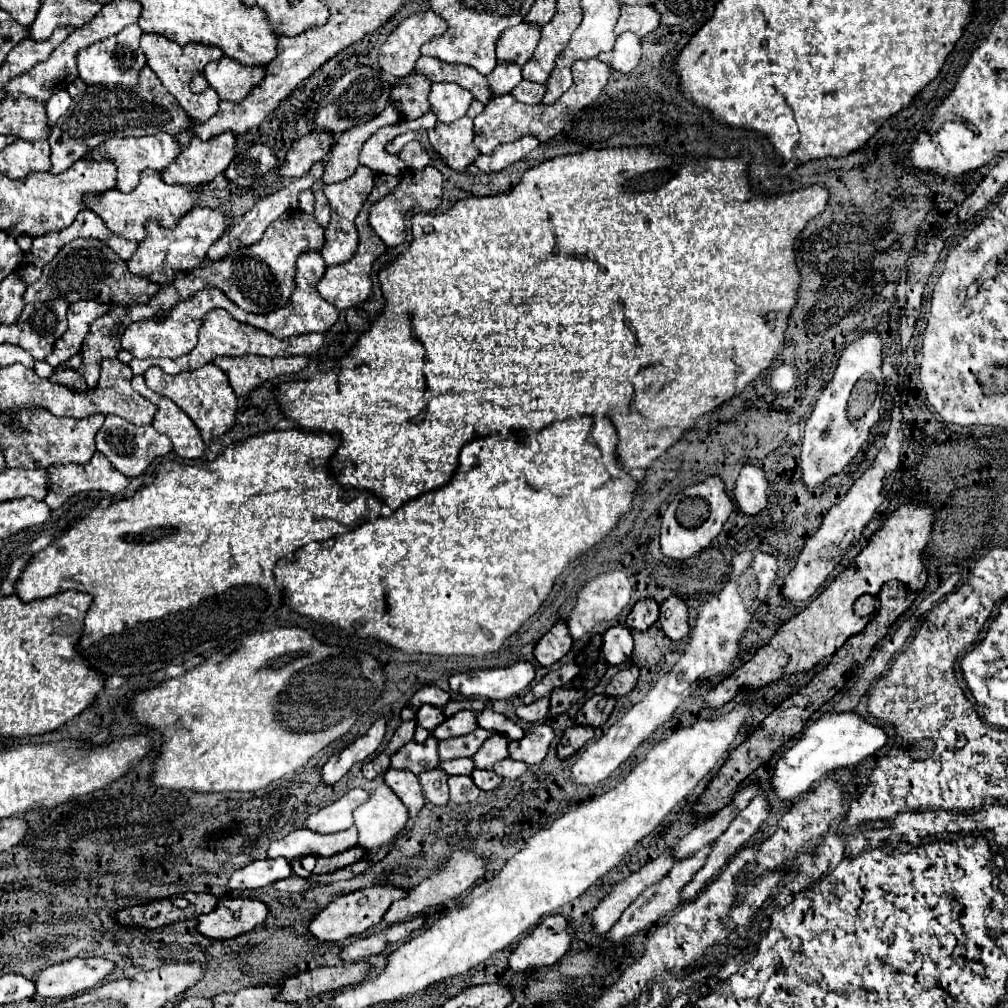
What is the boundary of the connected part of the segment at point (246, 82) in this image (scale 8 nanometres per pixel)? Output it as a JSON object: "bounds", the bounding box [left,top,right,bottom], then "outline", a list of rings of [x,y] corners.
{"bounds":[205,56,265,100],"outline":[[[223,56],[217,62],[209,62],[205,78],[221,100],[243,100],[251,88],[265,76],[265,66],[243,66],[241,62]]]}

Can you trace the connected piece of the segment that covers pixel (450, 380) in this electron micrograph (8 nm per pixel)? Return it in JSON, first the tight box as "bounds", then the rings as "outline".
{"bounds":[273,148,829,510],"outline":[[[603,148],[603,150],[589,150],[585,154],[577,154],[577,156],[557,156],[553,160],[547,160],[539,166],[529,168],[521,182],[505,194],[497,194],[497,196],[471,196],[471,198],[463,198],[459,202],[455,202],[453,208],[449,208],[447,212],[441,214],[413,214],[411,218],[411,230],[413,230],[413,242],[409,244],[409,248],[399,254],[397,258],[393,258],[387,266],[383,266],[383,270],[379,272],[379,282],[381,282],[381,290],[383,290],[383,298],[385,298],[385,306],[383,312],[377,314],[377,318],[371,322],[371,328],[359,336],[359,340],[355,342],[355,346],[327,372],[319,374],[317,378],[311,380],[299,380],[299,382],[285,382],[279,388],[273,390],[275,402],[281,406],[281,412],[285,418],[295,422],[295,428],[305,430],[305,432],[325,432],[325,434],[335,434],[341,436],[341,444],[335,450],[335,454],[329,458],[327,468],[331,478],[335,478],[337,484],[341,484],[343,488],[359,488],[359,490],[369,490],[373,492],[373,496],[377,496],[381,502],[385,502],[387,506],[391,506],[391,510],[397,510],[403,502],[417,498],[419,494],[425,494],[429,490],[441,488],[443,484],[449,482],[449,478],[453,476],[455,468],[457,468],[457,460],[459,460],[459,450],[471,442],[473,438],[483,438],[487,434],[493,432],[515,432],[515,430],[525,430],[525,432],[537,432],[543,430],[545,426],[553,424],[555,421],[567,418],[575,418],[575,416],[607,416],[611,418],[611,422],[617,428],[619,434],[619,442],[617,442],[617,460],[621,462],[621,466],[631,472],[631,470],[645,470],[647,466],[651,466],[651,462],[655,458],[659,458],[671,444],[675,444],[683,432],[687,428],[693,426],[693,422],[715,410],[719,404],[723,404],[725,400],[729,400],[731,396],[739,394],[751,380],[755,380],[759,376],[761,370],[765,370],[773,358],[779,354],[781,346],[783,346],[783,332],[785,332],[785,324],[787,324],[787,316],[791,312],[791,308],[797,302],[797,288],[799,288],[799,272],[795,266],[795,256],[793,256],[793,240],[797,238],[797,234],[805,228],[805,224],[809,220],[813,220],[819,212],[825,210],[827,198],[829,198],[829,190],[813,184],[807,188],[801,188],[793,194],[781,194],[781,196],[755,196],[749,190],[747,184],[747,156],[739,156],[739,158],[725,158],[725,160],[717,160],[717,158],[709,158],[709,160],[671,160],[669,156],[665,156],[661,150],[653,150],[653,148]]]}

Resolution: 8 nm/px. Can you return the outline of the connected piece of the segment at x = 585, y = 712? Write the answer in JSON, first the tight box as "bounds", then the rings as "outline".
{"bounds":[577,694,615,726],"outline":[[[597,694],[591,700],[583,704],[583,708],[577,712],[577,724],[585,726],[601,726],[607,722],[611,710],[615,708],[615,698],[607,694]]]}

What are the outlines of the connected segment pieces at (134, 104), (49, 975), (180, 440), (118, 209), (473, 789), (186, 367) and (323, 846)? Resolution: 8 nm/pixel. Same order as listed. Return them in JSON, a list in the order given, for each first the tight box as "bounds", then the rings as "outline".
[{"bounds":[49,66,189,174],"outline":[[[145,66],[141,70],[139,76],[139,86],[137,88],[121,88],[121,86],[89,86],[83,94],[73,98],[71,108],[67,110],[67,114],[63,114],[57,124],[53,126],[51,134],[49,134],[49,144],[53,144],[53,158],[51,158],[51,174],[61,174],[65,172],[73,162],[77,162],[79,158],[83,158],[83,154],[89,148],[95,148],[97,144],[105,142],[107,138],[127,138],[127,136],[149,136],[149,134],[159,134],[159,132],[167,132],[167,134],[179,134],[185,128],[189,128],[189,116],[183,112],[183,108],[177,104],[177,100],[165,90],[165,86],[159,82],[159,78],[155,76],[155,72]]]},{"bounds":[35,958,117,998],"outline":[[[71,958],[67,962],[49,966],[45,970],[41,970],[35,978],[35,986],[37,986],[37,994],[43,998],[67,998],[67,996],[75,996],[77,992],[85,992],[85,990],[93,990],[97,986],[103,984],[103,980],[117,968],[117,964],[113,960],[107,958]]]},{"bounds":[133,376,203,458],"outline":[[[133,376],[133,390],[145,396],[149,402],[157,406],[157,414],[153,418],[153,428],[161,434],[167,434],[173,442],[173,450],[181,458],[197,458],[203,452],[203,440],[199,436],[193,420],[167,396],[155,394],[147,388],[143,376]]]},{"bounds":[85,170,197,242],"outline":[[[143,170],[141,182],[135,190],[131,190],[127,194],[123,194],[119,190],[109,190],[109,192],[105,192],[105,196],[97,196],[97,200],[89,200],[89,204],[85,204],[85,208],[95,212],[97,216],[101,216],[105,226],[115,236],[121,236],[121,238],[133,240],[133,242],[141,242],[147,236],[145,222],[149,218],[159,220],[159,224],[163,224],[165,228],[173,228],[179,222],[179,218],[185,216],[193,208],[195,196],[197,196],[195,188],[169,186],[159,178],[159,172]]]},{"bounds":[449,776,479,802],"outline":[[[449,776],[451,802],[473,802],[479,796],[479,788],[473,784],[471,776]]]},{"bounds":[129,308,323,374],"outline":[[[217,308],[217,312],[209,312],[201,324],[199,332],[199,342],[193,352],[177,358],[177,360],[165,360],[165,358],[149,358],[149,360],[139,360],[133,358],[129,362],[131,370],[135,374],[143,374],[149,366],[159,366],[163,368],[165,374],[181,374],[181,372],[191,372],[207,362],[211,362],[215,356],[245,356],[245,354],[259,354],[259,356],[295,356],[295,354],[313,354],[319,350],[323,344],[323,334],[309,334],[309,336],[293,336],[293,340],[277,340],[275,336],[269,336],[269,332],[261,332],[261,328],[253,328],[249,324],[241,324],[233,320],[223,308]]]},{"bounds":[267,828,357,860],"outline":[[[299,828],[295,832],[291,832],[289,836],[281,838],[281,840],[275,840],[271,842],[267,854],[271,858],[287,858],[287,860],[295,860],[295,858],[301,858],[301,856],[333,856],[333,854],[339,854],[343,850],[349,850],[357,846],[357,828],[349,828],[349,830],[343,830],[343,832],[337,832],[337,834],[317,834],[309,828]]]}]

